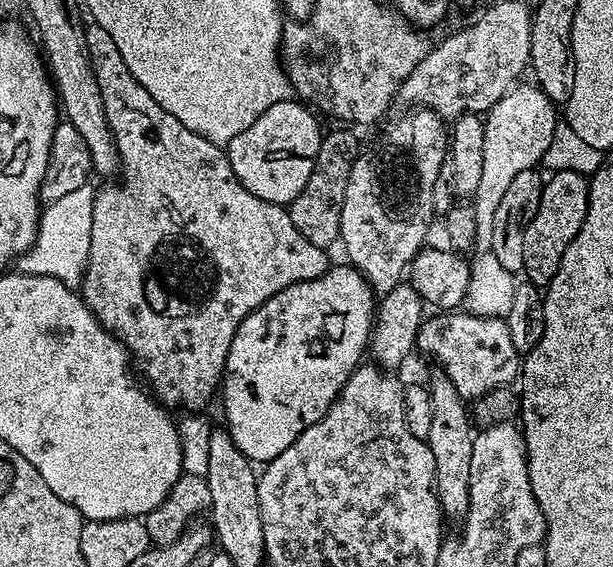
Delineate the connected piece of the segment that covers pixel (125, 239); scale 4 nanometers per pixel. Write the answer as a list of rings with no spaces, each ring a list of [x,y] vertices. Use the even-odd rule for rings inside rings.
[[[94,22],[88,23],[86,30],[89,62],[93,66],[101,98],[105,102],[105,118],[115,139],[123,181],[120,184],[104,183],[107,185],[103,189],[100,187],[95,193],[93,230],[89,238],[87,269],[83,272],[81,281],[81,295],[89,310],[99,319],[99,323],[123,343],[138,375],[144,376],[142,379],[146,387],[160,404],[171,410],[175,410],[178,404],[183,410],[203,410],[214,396],[216,399],[220,391],[223,368],[227,364],[229,346],[233,346],[233,334],[237,334],[237,326],[241,326],[248,314],[257,311],[266,300],[273,298],[273,294],[281,294],[281,290],[297,282],[321,278],[321,274],[325,274],[329,267],[329,252],[321,246],[313,246],[313,242],[309,242],[309,238],[305,238],[305,234],[301,234],[301,230],[293,226],[291,213],[284,205],[265,202],[257,198],[257,194],[249,194],[249,190],[241,186],[237,174],[233,174],[227,153],[220,145],[201,138],[201,134],[193,130],[185,130],[185,126],[181,126],[181,122],[177,122],[177,118],[173,118],[169,110],[161,110],[161,106],[157,106],[153,94],[149,94],[149,90],[145,90],[145,86],[141,86],[141,82],[137,82],[137,78],[129,74],[129,66],[125,66],[125,58],[121,58],[121,50],[117,50],[117,42],[113,42],[109,30]]]

